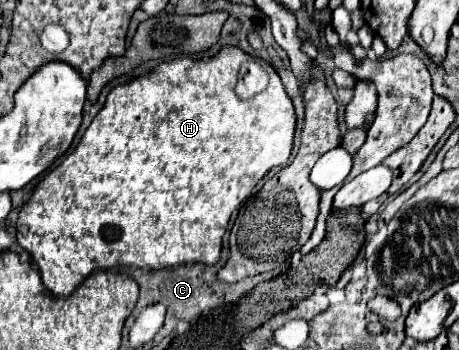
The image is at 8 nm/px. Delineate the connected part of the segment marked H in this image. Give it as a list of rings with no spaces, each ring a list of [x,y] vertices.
[[[228,46],[228,48],[222,48],[220,54],[210,58],[208,62],[192,60],[192,58],[176,58],[176,60],[170,60],[170,62],[162,62],[150,72],[150,76],[136,78],[128,84],[122,84],[110,90],[104,108],[96,114],[96,118],[92,120],[92,124],[84,132],[80,144],[56,168],[52,168],[40,180],[40,184],[34,188],[30,200],[22,206],[22,210],[18,214],[18,224],[16,224],[18,244],[26,252],[30,252],[32,260],[40,268],[44,286],[54,296],[68,296],[92,272],[112,268],[112,266],[118,266],[118,264],[124,264],[124,266],[134,264],[138,268],[144,268],[144,266],[148,266],[148,268],[168,268],[168,266],[178,266],[178,264],[186,264],[186,262],[216,264],[220,260],[222,236],[226,232],[226,226],[228,226],[228,220],[230,220],[232,212],[252,194],[254,186],[264,178],[266,172],[270,172],[276,166],[286,166],[288,156],[292,152],[292,138],[294,138],[294,128],[296,128],[296,114],[294,114],[292,100],[288,98],[280,76],[276,74],[276,70],[268,62],[264,62],[264,60],[260,62],[264,66],[264,70],[270,74],[270,84],[262,94],[256,94],[250,100],[240,100],[234,94],[238,68],[240,68],[242,62],[246,62],[250,58],[252,56],[248,56],[240,48]]]

